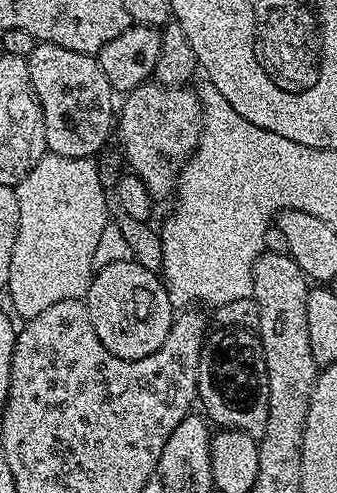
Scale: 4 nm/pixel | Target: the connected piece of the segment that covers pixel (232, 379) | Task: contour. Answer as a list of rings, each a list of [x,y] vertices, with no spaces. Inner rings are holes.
[[[214,328],[206,336],[205,345],[201,349],[201,358],[197,364],[197,396],[199,405],[205,408],[204,416],[214,426],[221,429],[234,429],[260,439],[263,431],[267,431],[267,415],[269,414],[269,388],[267,387],[267,367],[261,343],[256,332],[248,329]]]

